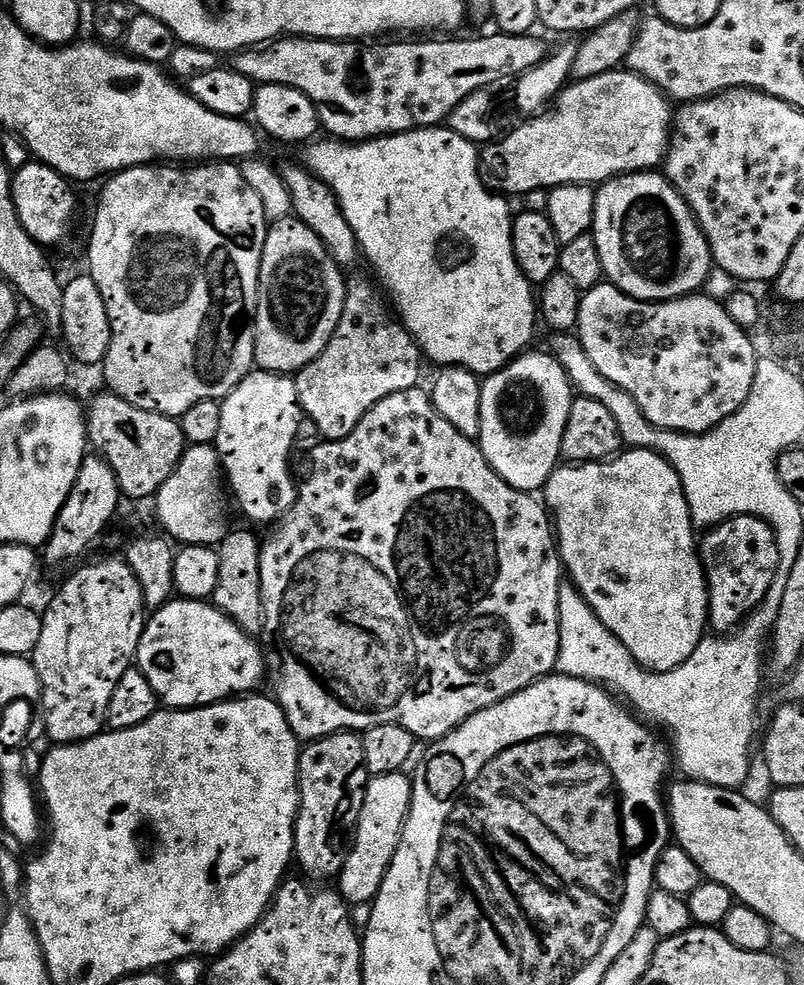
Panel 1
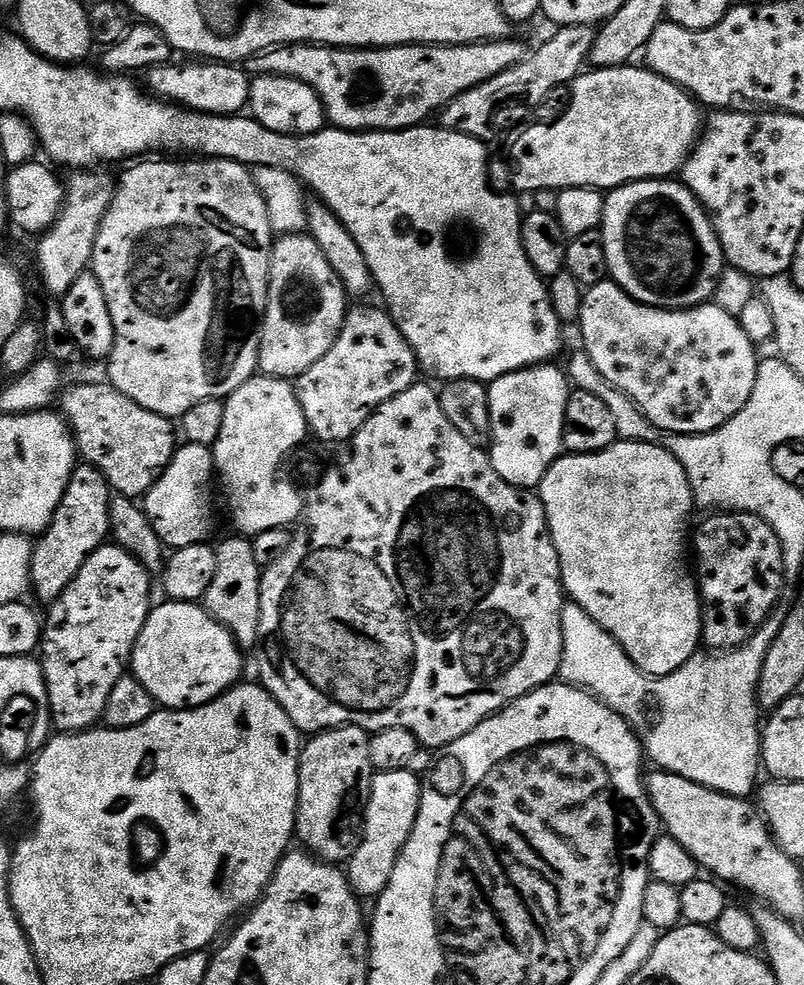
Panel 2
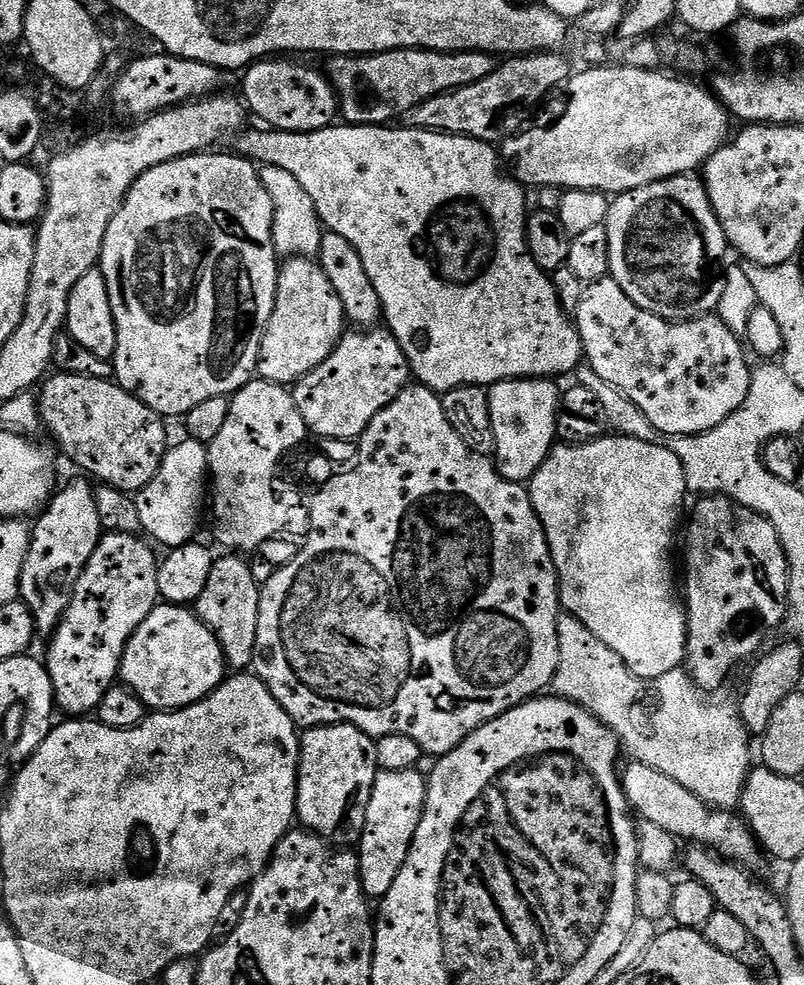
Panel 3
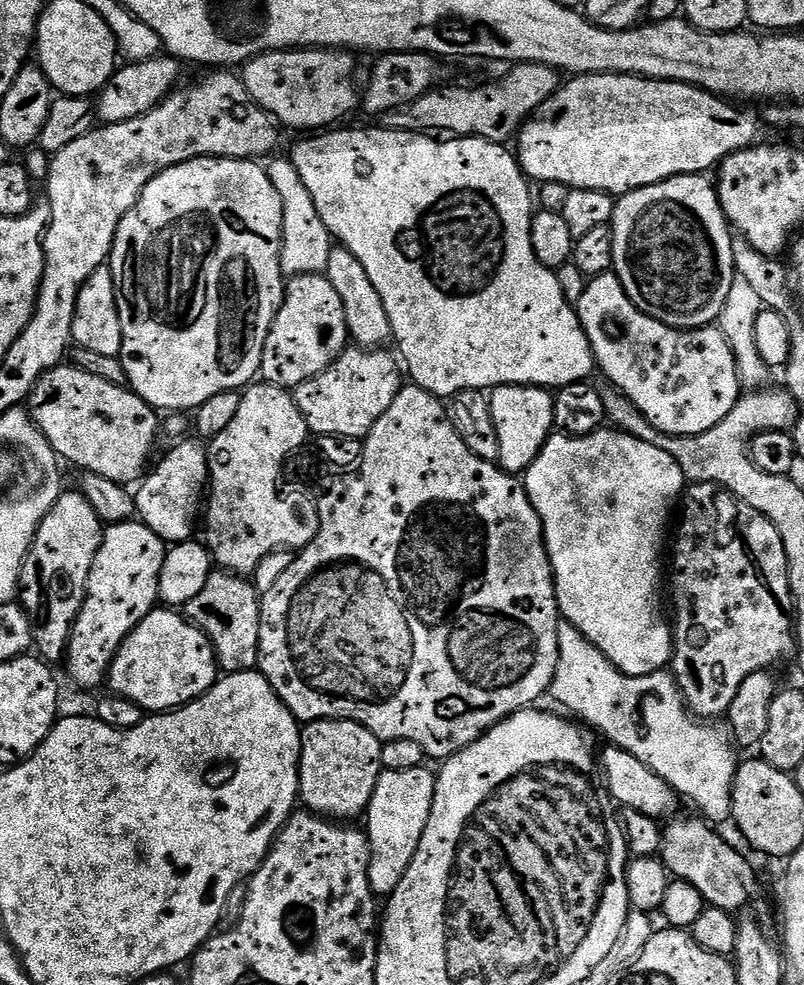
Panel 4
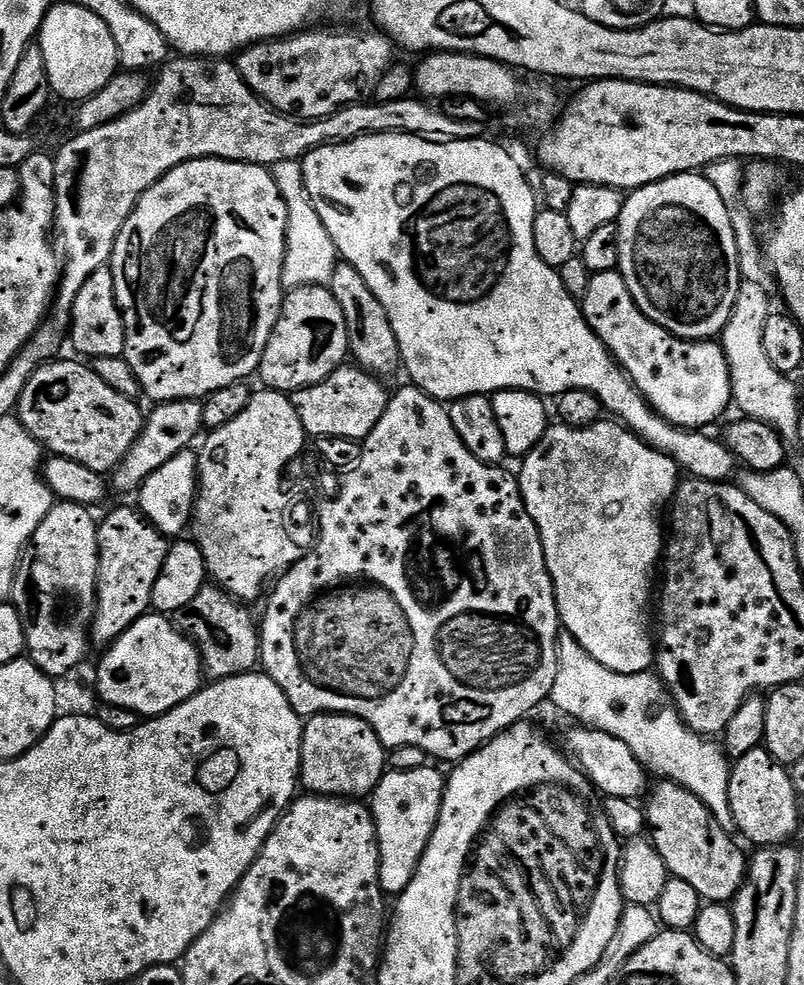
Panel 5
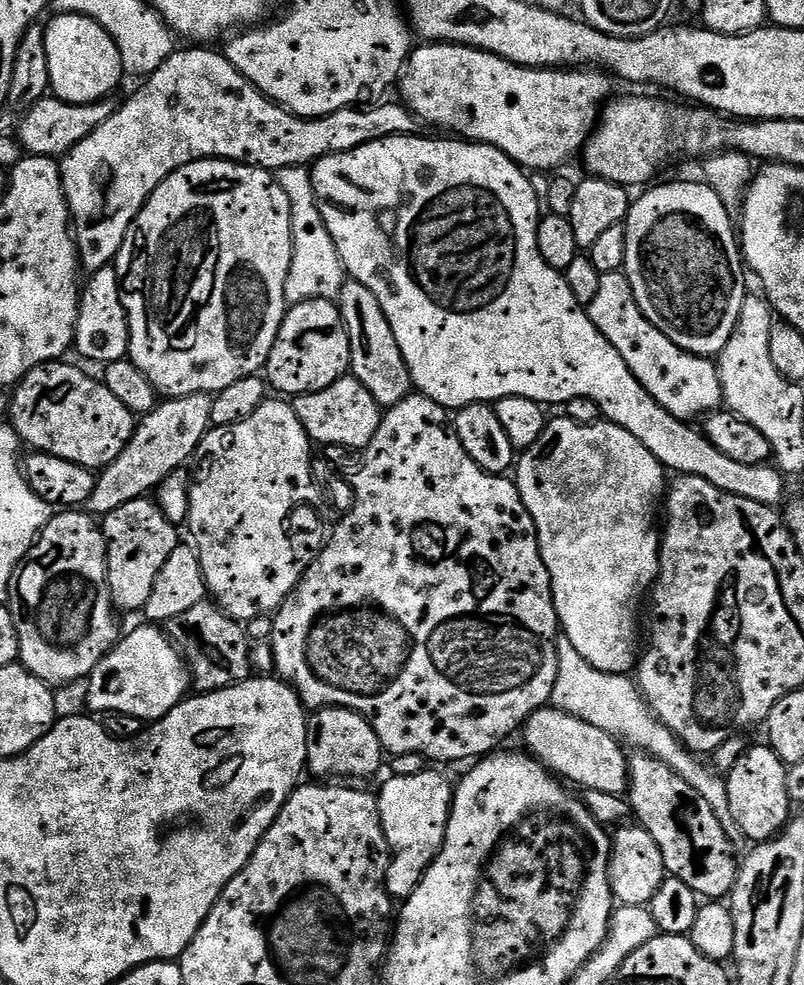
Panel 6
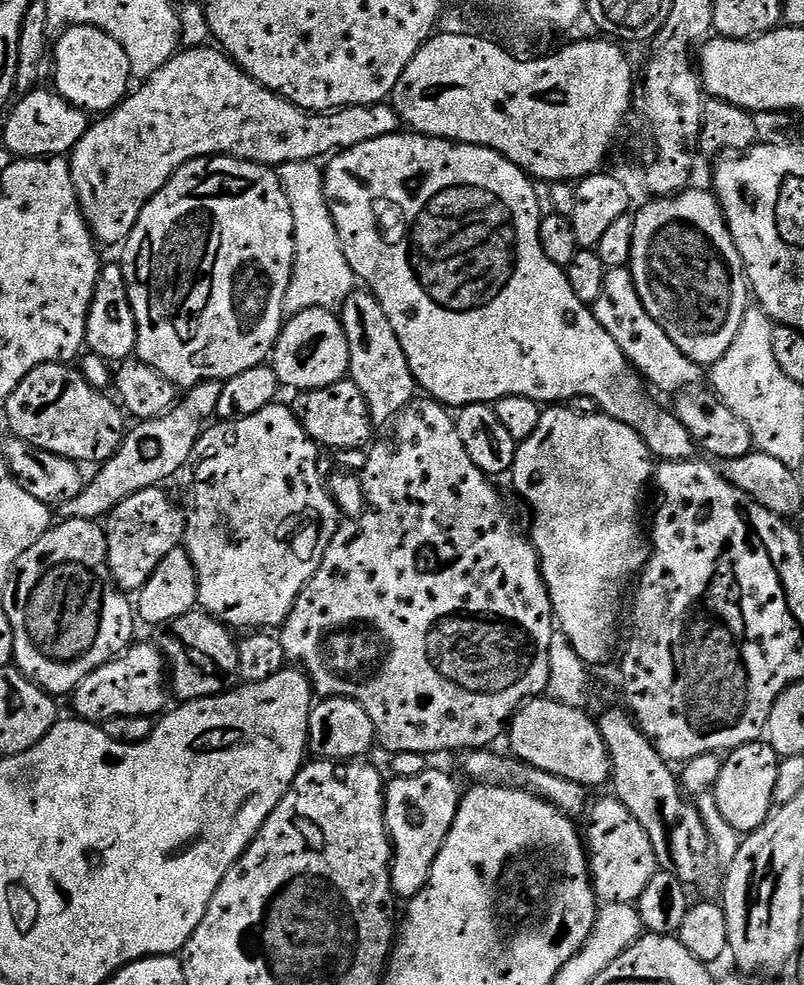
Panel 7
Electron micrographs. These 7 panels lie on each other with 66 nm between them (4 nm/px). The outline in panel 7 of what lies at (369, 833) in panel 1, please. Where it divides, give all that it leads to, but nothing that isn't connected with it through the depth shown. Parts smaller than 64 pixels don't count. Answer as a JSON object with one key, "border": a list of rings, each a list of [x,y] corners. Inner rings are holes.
{"border":[[[435,770],[423,772],[414,778],[398,776],[387,785],[385,812],[394,853],[392,888],[401,901],[414,899],[428,885],[434,862],[454,826],[461,795],[461,789],[456,789],[455,782],[446,773]]]}

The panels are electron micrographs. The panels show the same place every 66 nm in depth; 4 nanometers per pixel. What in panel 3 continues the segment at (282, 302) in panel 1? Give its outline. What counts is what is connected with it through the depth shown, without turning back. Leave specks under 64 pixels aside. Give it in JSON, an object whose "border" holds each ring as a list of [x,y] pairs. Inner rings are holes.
{"border":[[[288,258],[279,269],[274,310],[264,331],[256,372],[259,379],[292,386],[326,362],[346,331],[346,317],[334,286],[330,286],[330,278],[326,278],[315,259]]]}

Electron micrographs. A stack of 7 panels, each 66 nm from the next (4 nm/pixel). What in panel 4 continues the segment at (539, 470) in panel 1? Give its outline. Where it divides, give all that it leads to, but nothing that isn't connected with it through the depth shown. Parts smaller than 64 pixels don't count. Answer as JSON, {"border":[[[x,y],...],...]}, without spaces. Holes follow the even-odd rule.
{"border":[[[503,384],[501,388],[491,389],[490,414],[498,434],[499,467],[509,474],[527,472],[554,432],[553,393],[547,388],[531,388],[525,384]]]}

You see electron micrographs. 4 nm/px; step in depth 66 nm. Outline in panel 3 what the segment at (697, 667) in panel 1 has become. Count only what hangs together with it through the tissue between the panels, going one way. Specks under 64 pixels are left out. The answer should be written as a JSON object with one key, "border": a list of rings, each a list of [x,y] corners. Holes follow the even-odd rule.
{"border":[[[562,614],[558,618],[558,670],[554,674],[550,685],[551,691],[559,696],[562,700],[569,700],[578,706],[582,706],[586,711],[594,713],[608,729],[619,738],[621,745],[632,755],[631,759],[638,764],[645,764],[654,770],[662,770],[662,774],[666,774],[666,778],[674,778],[674,782],[678,782],[678,786],[686,786],[686,790],[690,790],[690,794],[694,794],[698,798],[702,798],[702,802],[711,804],[714,808],[723,808],[725,810],[739,809],[740,799],[742,798],[742,790],[744,783],[748,780],[748,773],[753,767],[754,748],[750,743],[750,737],[746,726],[740,717],[739,707],[735,703],[732,704],[728,700],[716,700],[720,698],[709,698],[700,688],[692,677],[688,675],[683,667],[676,668],[667,678],[662,680],[639,680],[636,675],[628,669],[626,662],[622,658],[618,658],[618,654],[614,654],[614,650],[610,650],[610,646],[606,646],[606,642],[602,642],[602,638],[594,638],[594,634],[590,634],[590,630],[586,630],[586,626],[582,626],[582,622],[578,622],[578,618]]]}

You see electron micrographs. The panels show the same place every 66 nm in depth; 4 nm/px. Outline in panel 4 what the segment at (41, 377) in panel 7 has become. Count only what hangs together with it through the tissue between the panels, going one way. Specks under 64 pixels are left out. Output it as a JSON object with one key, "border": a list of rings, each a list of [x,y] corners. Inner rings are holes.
{"border":[[[61,366],[48,371],[34,386],[27,398],[26,407],[32,415],[32,421],[36,423],[38,430],[42,430],[42,434],[46,434],[50,446],[61,461],[69,460],[84,472],[102,474],[102,478],[110,478],[110,482],[125,486],[135,485],[145,475],[152,447],[156,444],[156,431],[158,434],[162,428],[161,421],[156,421],[157,409],[138,398],[138,394],[131,388],[114,386],[75,366]]]}

